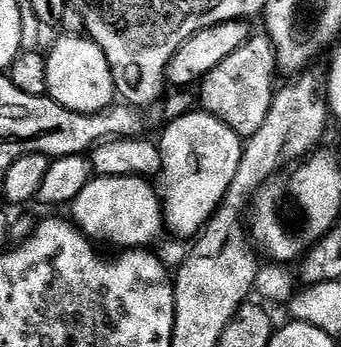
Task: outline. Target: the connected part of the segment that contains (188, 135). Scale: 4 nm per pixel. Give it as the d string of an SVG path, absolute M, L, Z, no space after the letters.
M195 109L179 119L174 119L162 131L162 155L154 143L149 143L143 137L132 139L107 139L89 152L88 162L93 174L98 177L113 177L115 175L132 175L135 177L154 177L162 167L162 187L160 183L160 198L162 201L162 217L167 232L179 235L182 239L193 240L202 228L218 211L218 206L228 193L228 185L232 185L232 177L236 177L236 169L240 169L244 140L241 139L224 121L212 117L207 111Z

